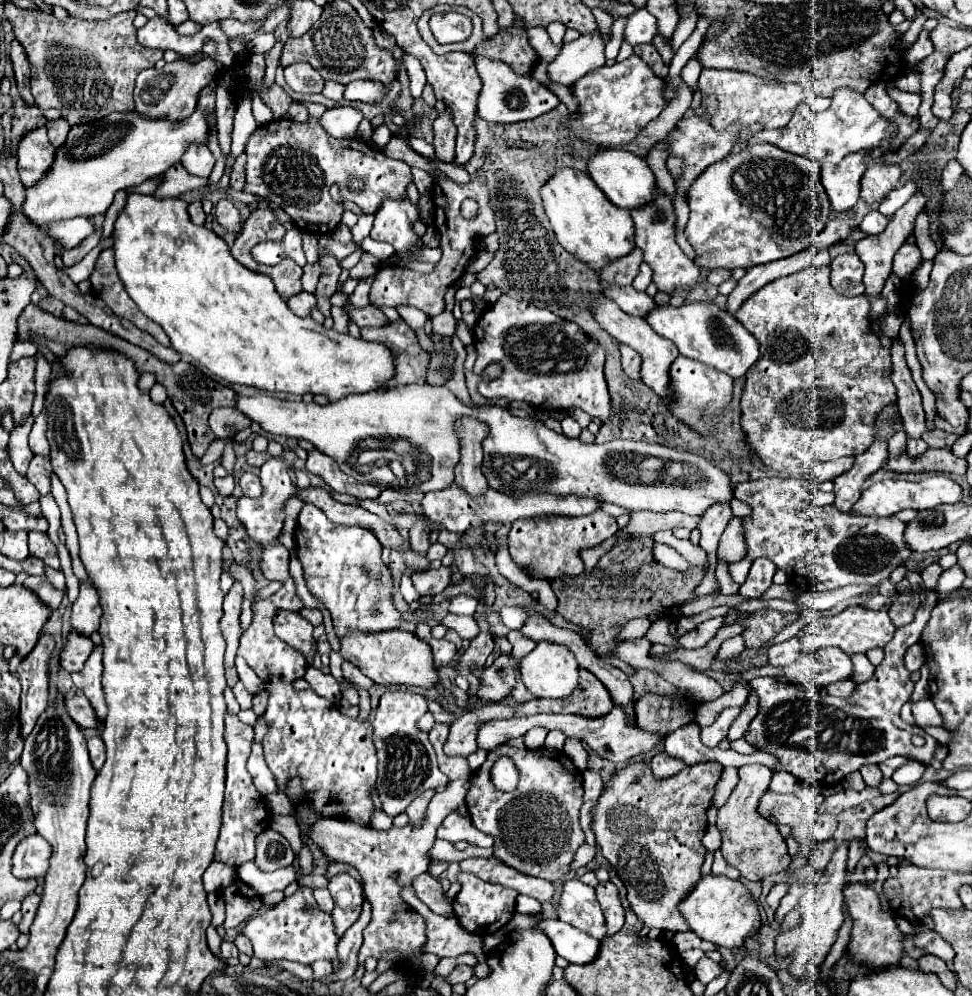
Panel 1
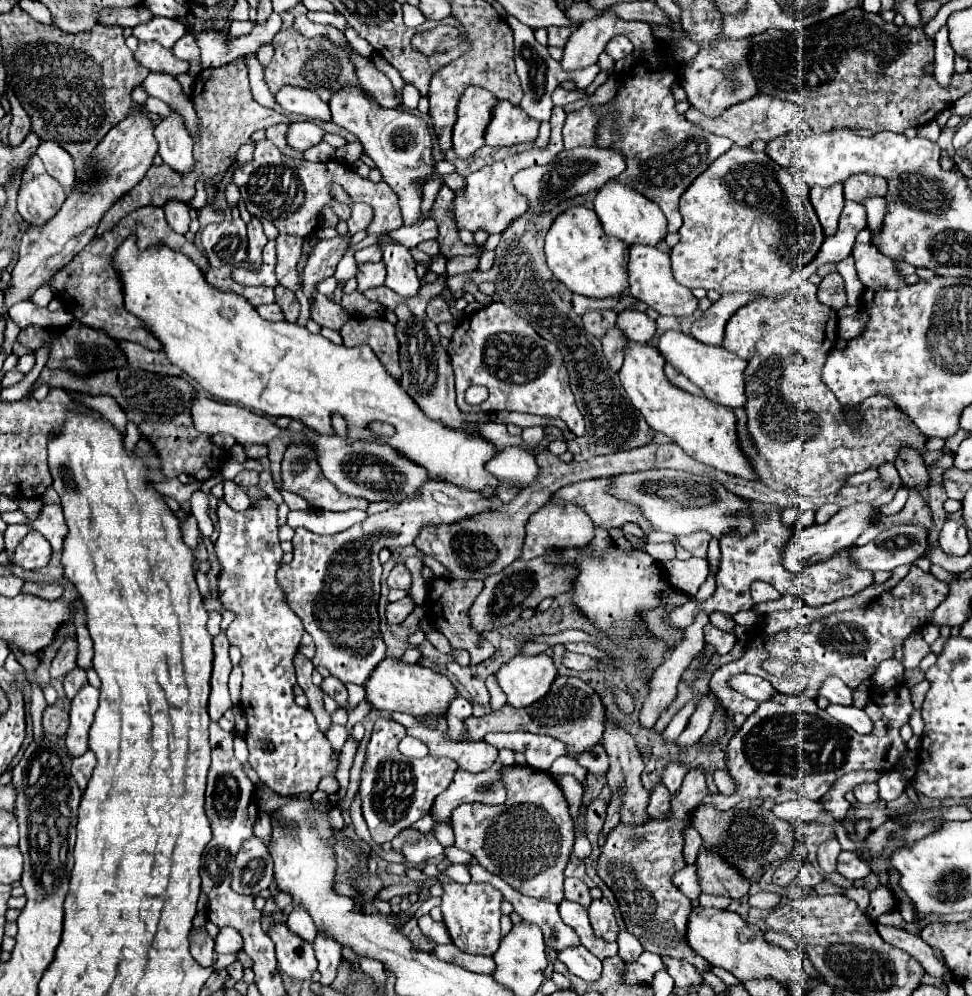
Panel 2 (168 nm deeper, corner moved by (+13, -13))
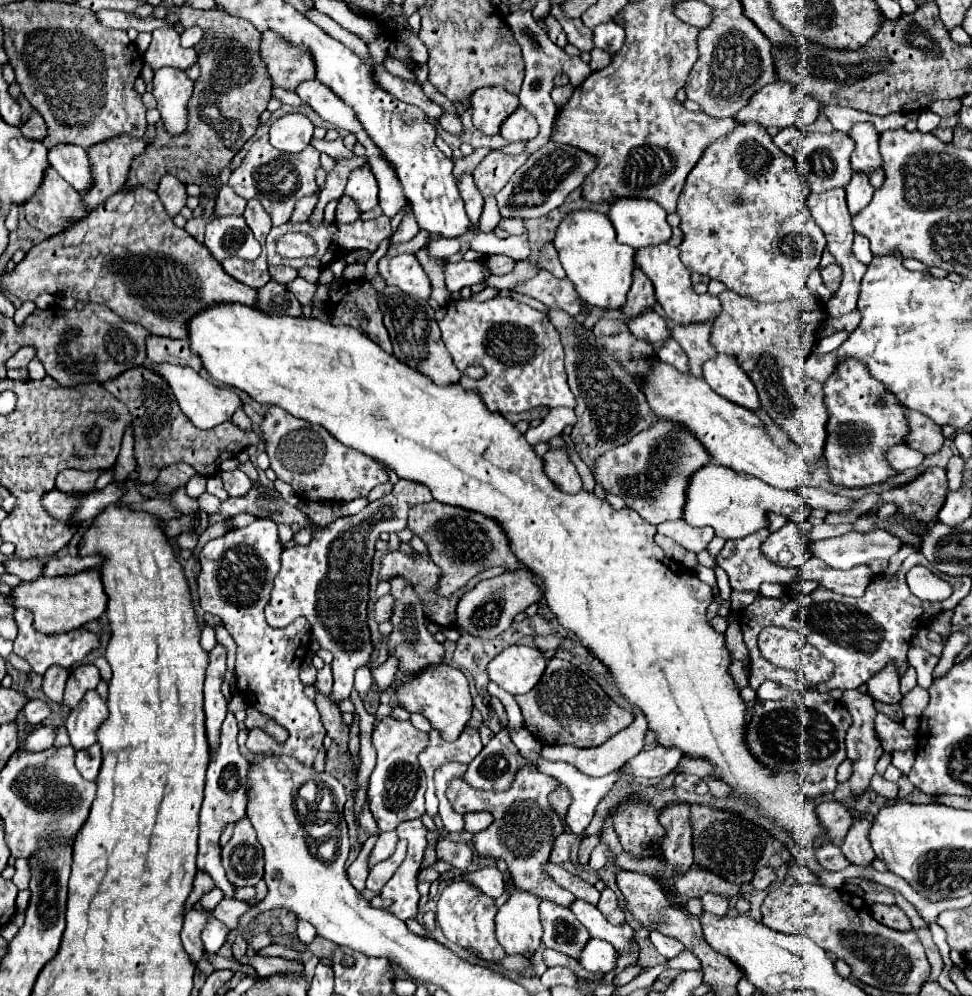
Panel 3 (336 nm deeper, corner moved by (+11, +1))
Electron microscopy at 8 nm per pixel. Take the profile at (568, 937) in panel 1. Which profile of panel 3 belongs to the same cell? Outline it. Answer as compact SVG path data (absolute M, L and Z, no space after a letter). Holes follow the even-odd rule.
M591 938L583 950L581 950L581 956L579 956L579 964L589 970L589 972L601 972L601 974L607 974L609 970L615 968L615 948L603 940L595 940Z

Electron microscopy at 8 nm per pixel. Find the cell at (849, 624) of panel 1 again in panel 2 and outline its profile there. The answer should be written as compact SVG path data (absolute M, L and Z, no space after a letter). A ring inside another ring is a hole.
M911 566L909 574L889 592L875 598L865 608L855 608L847 612L833 612L823 620L817 620L813 624L805 624L795 630L781 630L773 636L757 630L757 636L753 636L749 648L743 652L743 656L735 662L729 662L721 666L711 676L711 690L715 696L723 702L723 706L729 710L731 716L735 714L753 714L757 708L757 702L741 696L729 686L729 678L733 678L739 672L755 674L765 680L769 680L781 694L803 694L809 698L819 696L819 688L827 676L841 678L849 688L857 688L863 680L871 678L877 666L893 658L895 646L903 644L909 634L923 628L931 616L931 612L949 596L949 584L937 580L931 572L923 572L917 566ZM913 586L919 588L919 592L913 594ZM935 602L935 606L931 606ZM767 658L785 658L793 664L799 664L799 674L791 678L791 682L779 682L779 678L767 674L761 668L761 662Z

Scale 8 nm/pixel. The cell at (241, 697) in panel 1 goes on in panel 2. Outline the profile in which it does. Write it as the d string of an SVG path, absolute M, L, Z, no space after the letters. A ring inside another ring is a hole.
M237 664L229 676L229 692L231 692L231 700L235 704L239 704L239 692L241 692L241 666Z

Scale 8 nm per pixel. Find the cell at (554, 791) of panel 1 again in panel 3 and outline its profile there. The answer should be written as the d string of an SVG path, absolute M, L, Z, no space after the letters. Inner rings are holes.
M529 764L517 772L511 788L505 792L479 792L479 790L475 792L471 786L463 784L461 778L455 778L449 782L447 798L453 804L455 812L459 812L459 814L485 810L493 816L493 824L489 828L473 834L473 840L471 840L473 848L481 856L495 858L495 860L503 858L513 874L517 888L537 894L539 898L555 900L555 904L565 904L565 908L569 908L571 900L575 900L575 896L569 890L557 886L551 880L551 876L545 872L545 866L547 866L551 850L553 850L553 842L557 840L557 836L561 836L565 832L563 820L549 804L549 794L557 788L559 788L559 780L539 772L535 766Z

